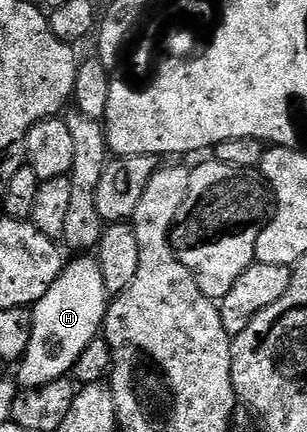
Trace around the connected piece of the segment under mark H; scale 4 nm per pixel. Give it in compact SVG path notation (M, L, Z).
M78 256L75 262L67 261L62 267L62 275L57 278L52 284L52 288L48 288L48 292L44 292L44 296L32 307L32 317L30 323L32 324L32 336L28 340L28 348L24 352L24 356L17 363L18 369L18 382L22 390L35 390L44 384L52 384L52 380L57 378L67 377L73 371L76 360L80 360L80 352L84 352L84 348L88 348L88 344L92 344L92 340L99 337L100 331L103 329L106 321L106 307L108 305L108 295L104 288L103 277L100 276L100 264L97 257L94 256Z

